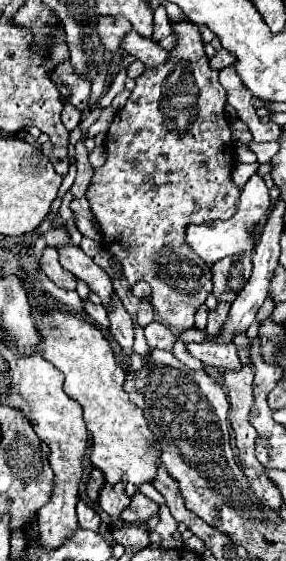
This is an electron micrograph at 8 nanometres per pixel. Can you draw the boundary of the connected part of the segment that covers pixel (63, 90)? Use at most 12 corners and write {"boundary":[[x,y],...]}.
{"boundary":[[69,60],[51,70],[63,104],[89,108],[91,80]]}

